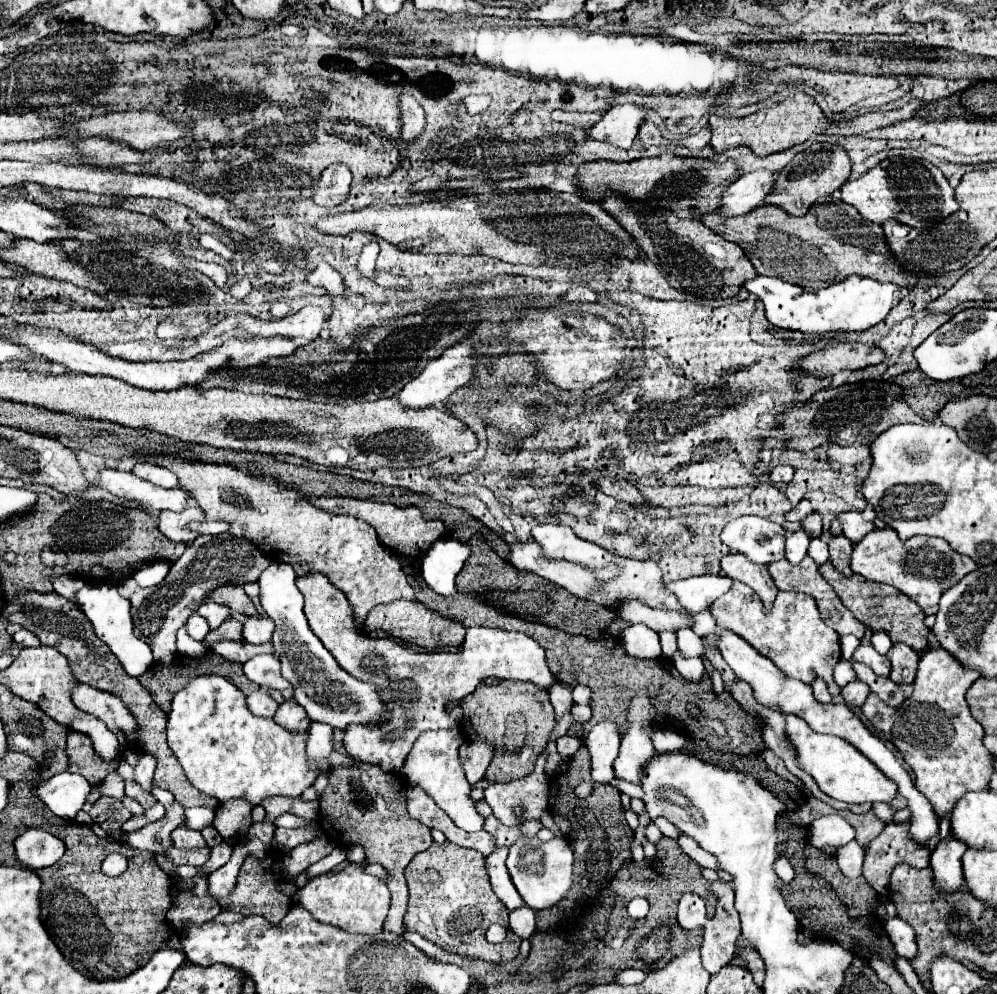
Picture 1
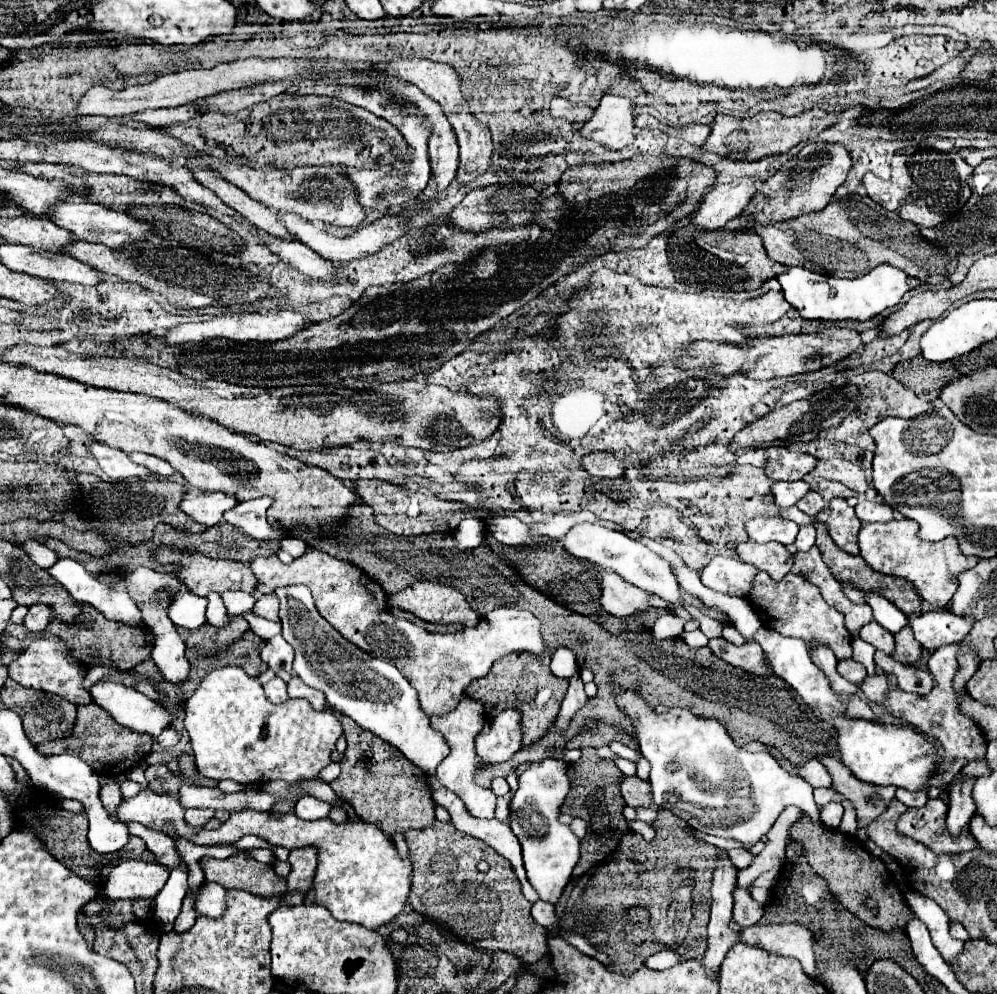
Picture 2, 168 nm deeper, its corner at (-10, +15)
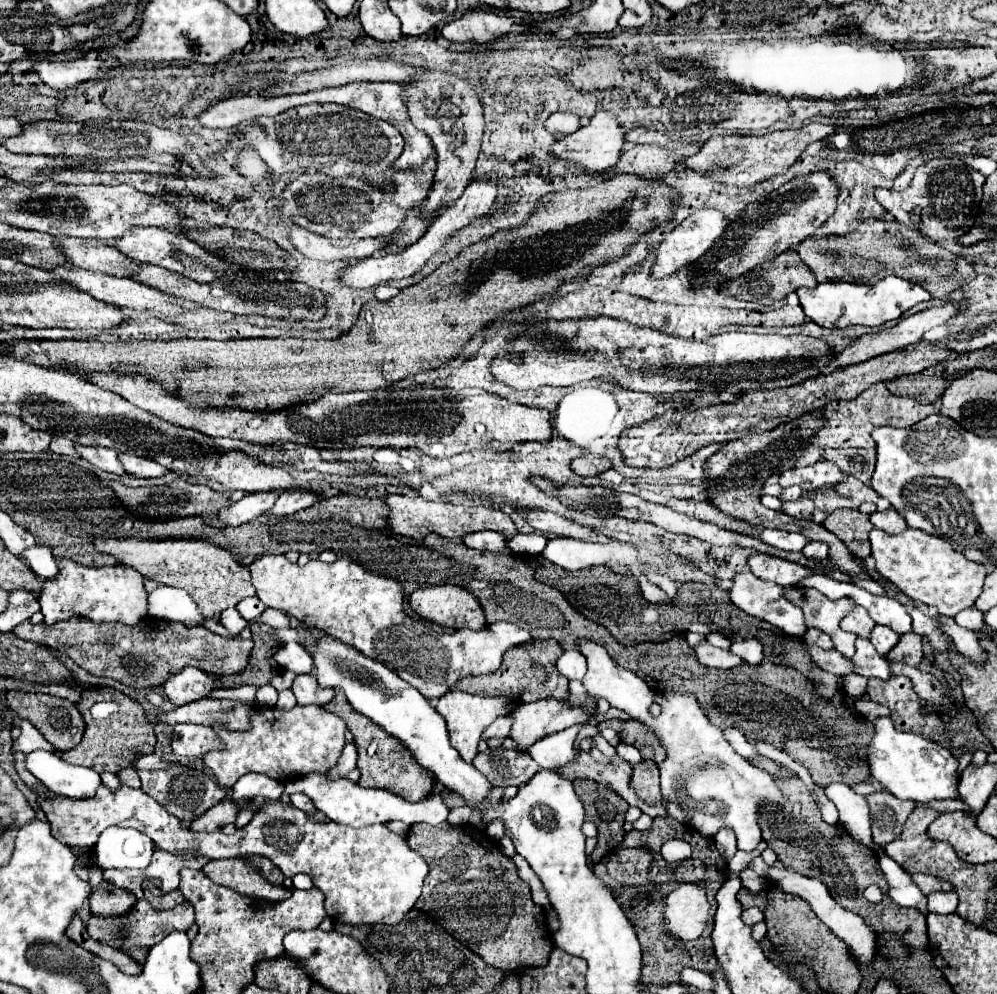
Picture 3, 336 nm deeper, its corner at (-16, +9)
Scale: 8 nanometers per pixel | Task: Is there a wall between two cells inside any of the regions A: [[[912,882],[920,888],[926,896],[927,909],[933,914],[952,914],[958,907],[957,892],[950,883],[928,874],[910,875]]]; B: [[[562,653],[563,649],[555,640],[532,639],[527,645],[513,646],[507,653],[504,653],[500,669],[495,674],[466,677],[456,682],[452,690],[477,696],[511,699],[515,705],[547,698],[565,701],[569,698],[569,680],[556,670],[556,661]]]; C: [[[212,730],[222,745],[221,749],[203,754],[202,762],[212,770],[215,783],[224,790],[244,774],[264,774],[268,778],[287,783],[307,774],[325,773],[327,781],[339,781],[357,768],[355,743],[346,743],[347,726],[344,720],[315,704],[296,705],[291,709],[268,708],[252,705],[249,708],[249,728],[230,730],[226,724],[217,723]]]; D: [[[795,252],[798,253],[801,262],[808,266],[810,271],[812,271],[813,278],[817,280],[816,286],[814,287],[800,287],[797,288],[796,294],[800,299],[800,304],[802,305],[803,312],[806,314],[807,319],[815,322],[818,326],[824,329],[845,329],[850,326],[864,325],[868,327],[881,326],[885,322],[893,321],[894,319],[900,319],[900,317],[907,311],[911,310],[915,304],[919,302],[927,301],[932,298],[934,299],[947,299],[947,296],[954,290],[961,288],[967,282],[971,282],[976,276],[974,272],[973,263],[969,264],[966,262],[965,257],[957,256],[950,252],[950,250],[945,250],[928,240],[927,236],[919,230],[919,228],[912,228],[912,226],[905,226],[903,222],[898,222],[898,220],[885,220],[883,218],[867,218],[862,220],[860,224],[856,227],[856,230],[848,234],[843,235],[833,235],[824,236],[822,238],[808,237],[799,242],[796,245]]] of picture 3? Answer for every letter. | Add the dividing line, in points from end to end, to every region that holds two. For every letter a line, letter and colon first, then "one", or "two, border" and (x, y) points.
A: two, border (952, 889), (932, 891), (927, 897)
B: one
C: two, border (346, 743), (341, 749), (337, 761), (324, 772)
D: two, border (817, 283), (847, 281), (871, 284), (888, 275), (898, 275), (919, 283), (932, 297)

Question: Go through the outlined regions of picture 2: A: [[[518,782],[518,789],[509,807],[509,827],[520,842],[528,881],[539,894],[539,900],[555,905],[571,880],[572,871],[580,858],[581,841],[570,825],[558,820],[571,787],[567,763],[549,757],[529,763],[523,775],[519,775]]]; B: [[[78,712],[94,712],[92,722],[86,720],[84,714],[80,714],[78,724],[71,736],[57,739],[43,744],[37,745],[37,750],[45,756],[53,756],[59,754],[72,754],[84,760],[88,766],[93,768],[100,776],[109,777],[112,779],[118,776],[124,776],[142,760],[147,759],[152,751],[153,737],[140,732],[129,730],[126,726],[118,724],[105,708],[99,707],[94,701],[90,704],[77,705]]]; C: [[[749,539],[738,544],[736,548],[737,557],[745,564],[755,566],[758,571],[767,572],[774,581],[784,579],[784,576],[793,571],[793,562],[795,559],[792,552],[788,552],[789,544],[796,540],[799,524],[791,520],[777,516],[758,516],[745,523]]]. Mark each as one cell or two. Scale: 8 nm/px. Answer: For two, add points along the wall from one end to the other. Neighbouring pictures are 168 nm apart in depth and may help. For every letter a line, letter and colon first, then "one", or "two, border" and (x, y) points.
A: one
B: one
C: two, border (748, 539), (764, 543), (777, 541), (785, 546)

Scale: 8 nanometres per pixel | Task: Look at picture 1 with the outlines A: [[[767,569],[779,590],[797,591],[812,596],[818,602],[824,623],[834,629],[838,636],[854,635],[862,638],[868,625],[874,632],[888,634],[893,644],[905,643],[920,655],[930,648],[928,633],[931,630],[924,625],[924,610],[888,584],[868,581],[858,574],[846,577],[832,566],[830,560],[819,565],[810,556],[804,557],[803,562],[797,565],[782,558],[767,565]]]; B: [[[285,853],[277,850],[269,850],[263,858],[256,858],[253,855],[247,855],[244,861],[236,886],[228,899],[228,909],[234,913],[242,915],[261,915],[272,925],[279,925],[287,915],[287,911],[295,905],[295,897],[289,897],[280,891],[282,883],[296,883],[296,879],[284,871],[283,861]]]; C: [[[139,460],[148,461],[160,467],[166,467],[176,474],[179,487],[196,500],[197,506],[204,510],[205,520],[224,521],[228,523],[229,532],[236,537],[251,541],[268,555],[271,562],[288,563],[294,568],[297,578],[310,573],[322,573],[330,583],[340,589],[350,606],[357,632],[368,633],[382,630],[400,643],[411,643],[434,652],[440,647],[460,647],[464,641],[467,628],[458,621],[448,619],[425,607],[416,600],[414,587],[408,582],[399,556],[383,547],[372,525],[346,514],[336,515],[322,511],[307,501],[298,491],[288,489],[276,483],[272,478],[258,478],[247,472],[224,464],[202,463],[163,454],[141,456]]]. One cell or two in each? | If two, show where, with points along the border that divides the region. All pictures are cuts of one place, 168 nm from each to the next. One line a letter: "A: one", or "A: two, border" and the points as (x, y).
A: two, border (821, 565), (819, 572), (827, 580), (843, 604), (866, 625)
B: one
C: two, border (416, 601), (396, 599), (376, 604), (365, 616), (362, 625), (364, 630)

